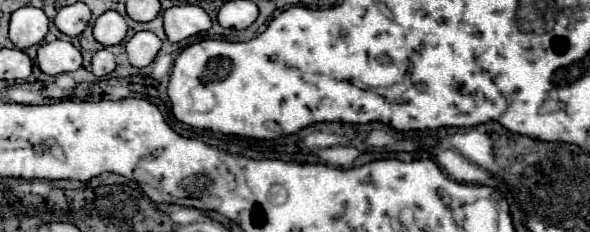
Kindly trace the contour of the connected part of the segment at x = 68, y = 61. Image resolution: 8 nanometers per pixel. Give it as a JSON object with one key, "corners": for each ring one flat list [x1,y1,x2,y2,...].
{"corners":[[69,41,41,43,37,51,37,65,47,75,71,73,81,67,81,53]]}

